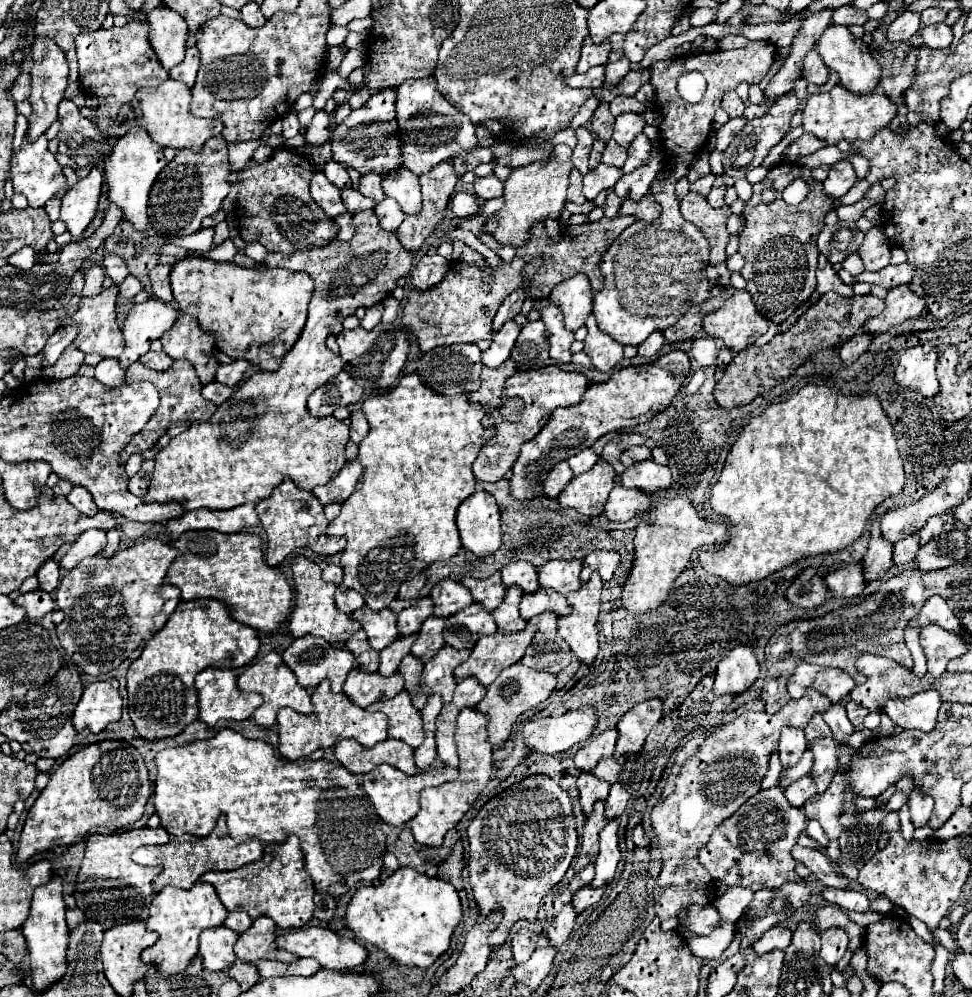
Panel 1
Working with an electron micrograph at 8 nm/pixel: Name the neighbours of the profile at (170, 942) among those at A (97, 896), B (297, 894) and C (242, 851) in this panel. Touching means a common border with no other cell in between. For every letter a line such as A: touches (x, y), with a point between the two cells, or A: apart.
A: touches (149, 906)
B: touches (216, 894)
C: touches (177, 887)

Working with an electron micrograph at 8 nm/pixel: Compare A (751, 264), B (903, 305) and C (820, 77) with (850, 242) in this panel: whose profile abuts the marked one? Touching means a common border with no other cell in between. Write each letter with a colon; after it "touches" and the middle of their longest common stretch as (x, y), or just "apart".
A: touches (816, 240)
B: apart
C: apart

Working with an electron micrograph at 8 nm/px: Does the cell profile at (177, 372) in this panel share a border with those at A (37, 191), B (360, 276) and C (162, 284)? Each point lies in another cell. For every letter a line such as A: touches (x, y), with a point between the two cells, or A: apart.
A: apart
B: touches (208, 419)
C: apart

